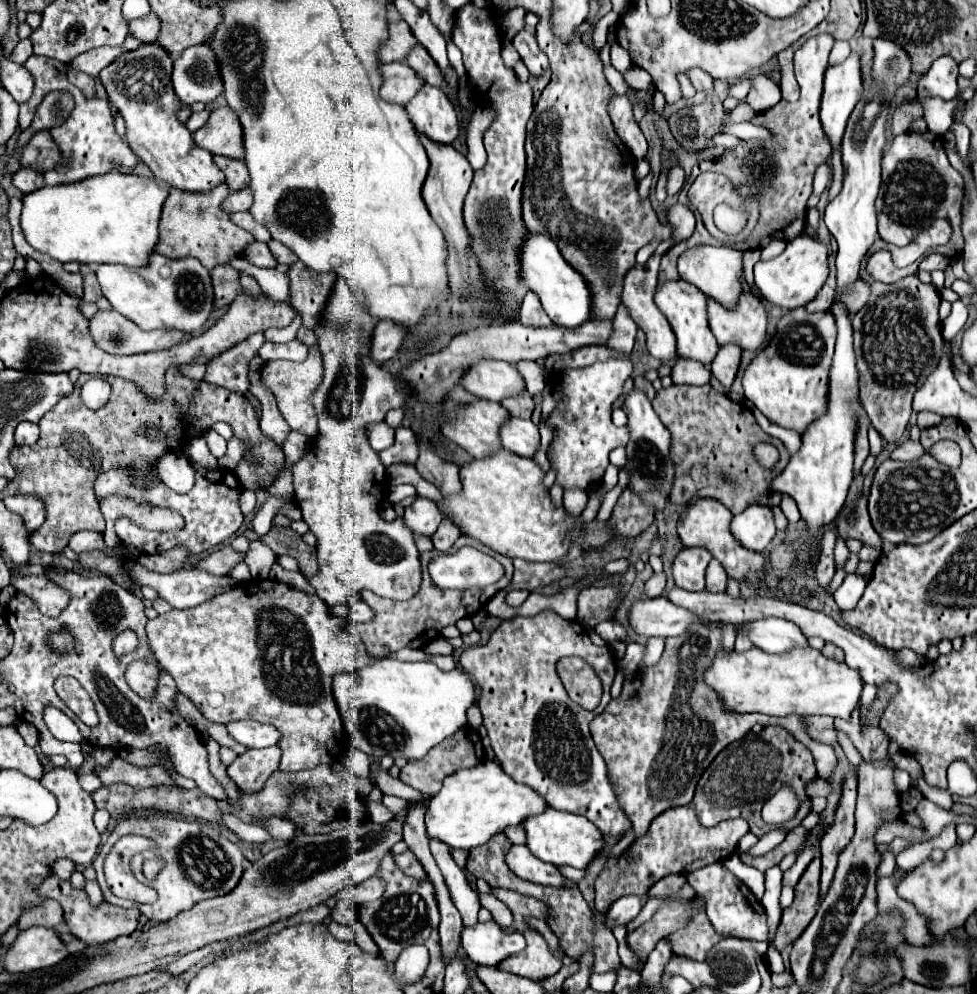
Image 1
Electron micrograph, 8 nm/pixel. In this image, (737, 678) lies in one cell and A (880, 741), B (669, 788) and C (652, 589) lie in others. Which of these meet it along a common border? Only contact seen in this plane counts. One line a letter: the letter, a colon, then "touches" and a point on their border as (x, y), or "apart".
A: touches (845, 718)
B: touches (739, 712)
C: apart

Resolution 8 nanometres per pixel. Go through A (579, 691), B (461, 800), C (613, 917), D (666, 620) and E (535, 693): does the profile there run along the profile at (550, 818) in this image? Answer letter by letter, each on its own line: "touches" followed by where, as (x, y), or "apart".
A: apart
B: touches (534, 815)
C: apart
D: apart
E: touches (579, 814)

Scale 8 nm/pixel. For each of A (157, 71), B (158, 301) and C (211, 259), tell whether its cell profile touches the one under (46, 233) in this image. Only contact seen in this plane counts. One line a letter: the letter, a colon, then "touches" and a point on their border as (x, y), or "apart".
A: touches (159, 181)
B: touches (126, 265)
C: touches (160, 219)

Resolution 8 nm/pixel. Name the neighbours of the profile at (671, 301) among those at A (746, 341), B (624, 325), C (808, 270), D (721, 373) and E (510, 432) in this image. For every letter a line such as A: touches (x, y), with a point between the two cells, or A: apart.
A: touches (708, 323)
B: apart
C: apart
D: touches (715, 356)
E: apart

